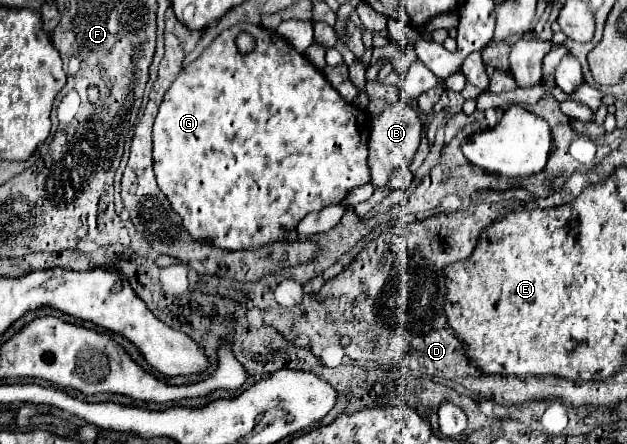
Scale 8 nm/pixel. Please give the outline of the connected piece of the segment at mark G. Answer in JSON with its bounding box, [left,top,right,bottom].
[153,23,371,249]

